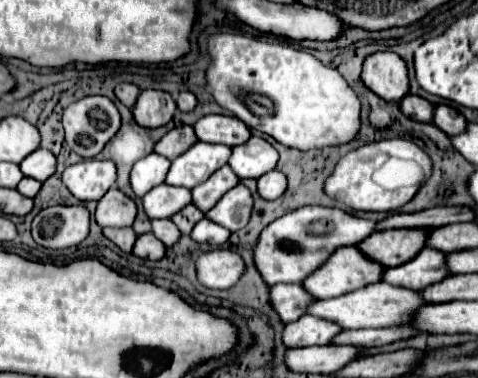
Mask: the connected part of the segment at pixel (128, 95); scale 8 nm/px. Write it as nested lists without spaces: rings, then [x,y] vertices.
[[[121,83],[121,85],[115,87],[117,99],[119,99],[125,107],[129,107],[129,109],[133,109],[139,93],[141,93],[141,89],[139,89],[137,85],[131,85],[131,83]]]

